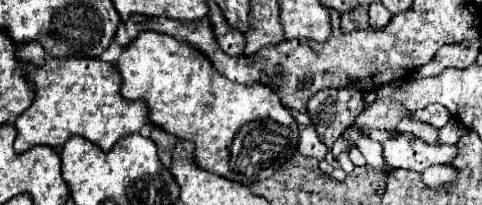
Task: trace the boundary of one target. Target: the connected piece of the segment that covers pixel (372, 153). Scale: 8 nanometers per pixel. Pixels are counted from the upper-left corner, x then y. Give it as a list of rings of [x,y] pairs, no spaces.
[[[356,130],[350,132],[350,138],[356,142],[358,150],[364,154],[368,166],[372,166],[372,168],[376,168],[378,172],[384,172],[384,174],[392,172],[392,168],[386,168],[386,158],[382,156],[382,144],[380,142],[374,142],[366,136],[358,136]]]

